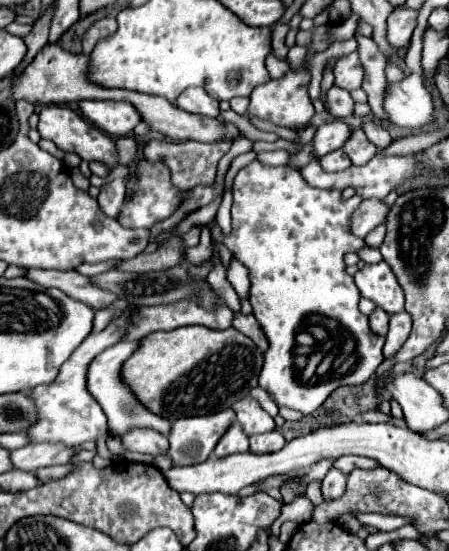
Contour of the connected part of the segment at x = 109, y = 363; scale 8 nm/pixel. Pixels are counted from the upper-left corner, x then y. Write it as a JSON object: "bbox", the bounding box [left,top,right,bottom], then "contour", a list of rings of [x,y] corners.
{"bbox":[86,341,170,435],"contour":[[[120,341],[112,347],[104,349],[98,357],[94,357],[92,363],[88,365],[86,389],[104,409],[112,435],[120,435],[120,433],[124,433],[124,429],[132,429],[132,427],[150,427],[160,433],[168,433],[170,423],[164,421],[162,417],[152,417],[152,413],[148,413],[148,409],[144,409],[144,405],[140,405],[136,401],[136,397],[132,397],[128,387],[120,381],[120,365],[136,351],[136,347],[138,347],[138,341]]]}

